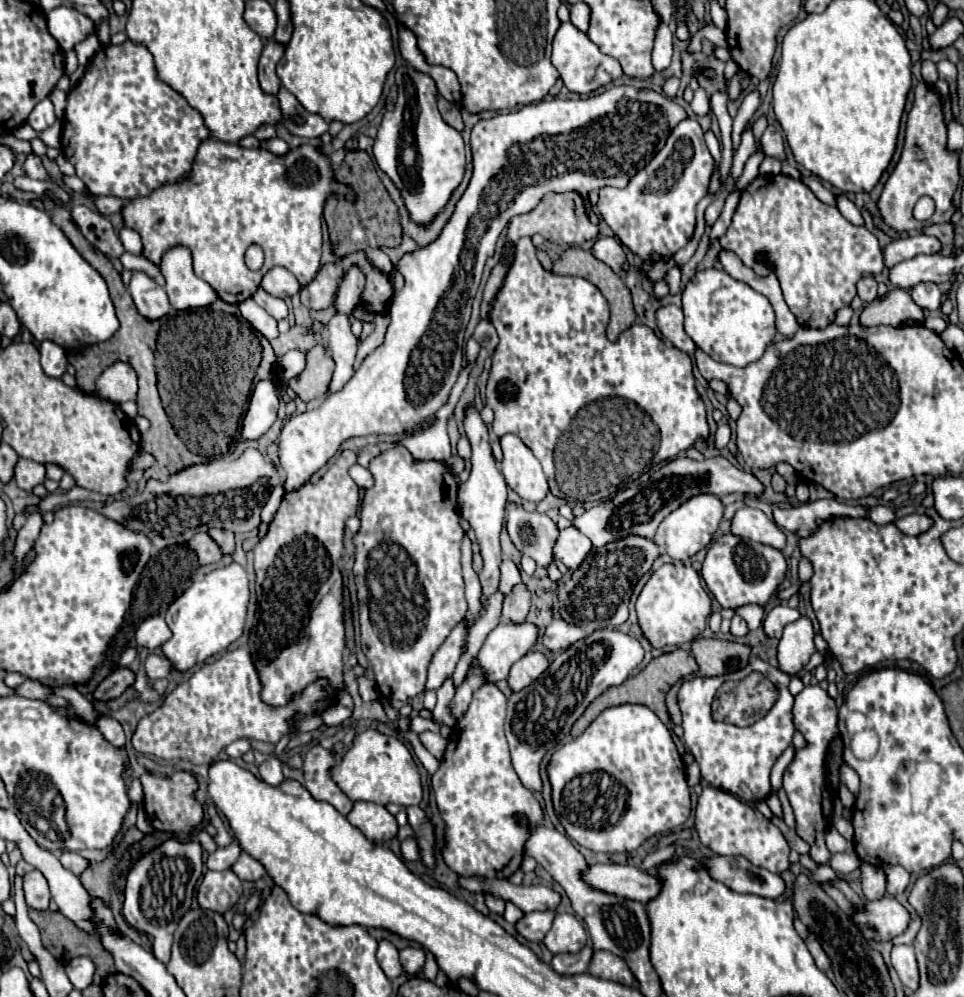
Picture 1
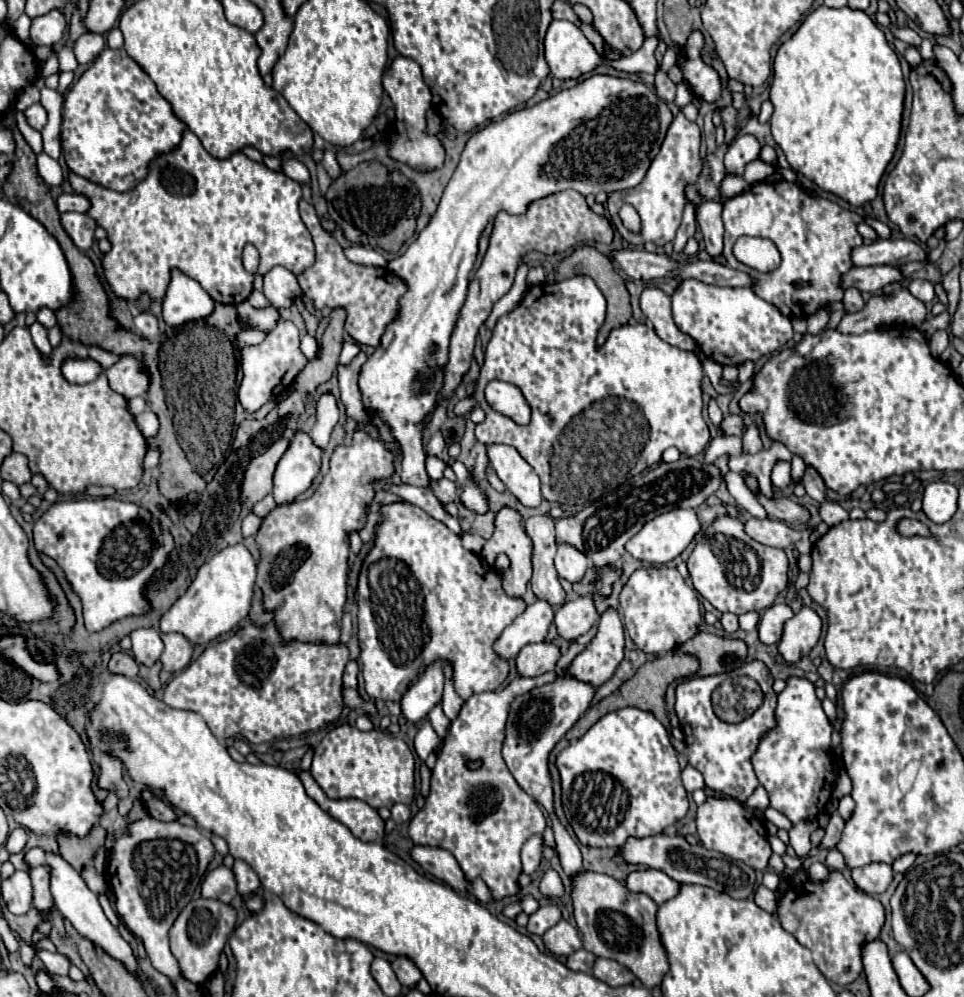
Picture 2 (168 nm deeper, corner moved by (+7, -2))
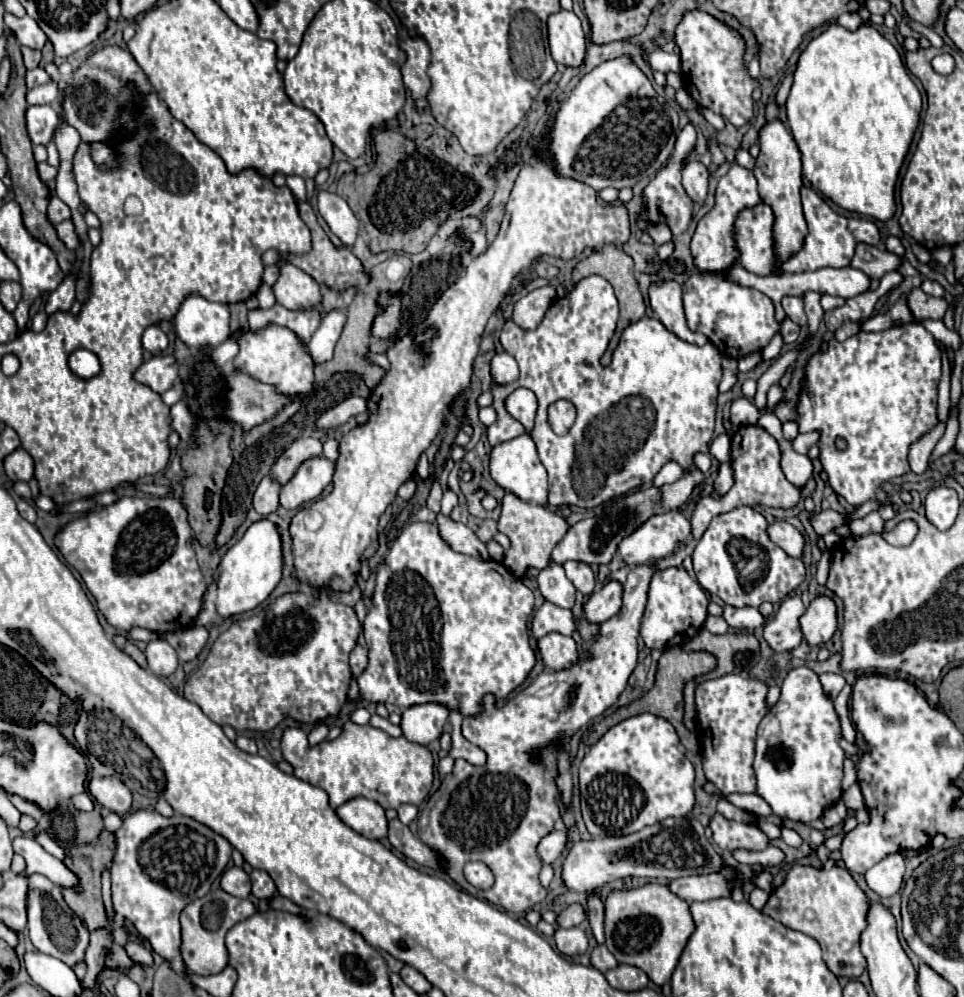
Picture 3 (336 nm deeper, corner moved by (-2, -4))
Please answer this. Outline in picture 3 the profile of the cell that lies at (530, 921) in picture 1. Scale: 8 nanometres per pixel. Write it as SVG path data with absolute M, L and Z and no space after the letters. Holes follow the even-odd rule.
M570 905L570 907L566 907L564 911L560 911L560 913L558 913L556 927L558 927L558 929L576 927L576 925L580 925L584 919L586 919L586 913L584 913L582 905Z

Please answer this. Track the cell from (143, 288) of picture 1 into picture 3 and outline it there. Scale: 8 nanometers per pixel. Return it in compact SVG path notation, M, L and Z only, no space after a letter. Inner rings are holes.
M150 325L142 335L142 345L144 345L146 351L156 355L156 353L160 353L168 347L168 337L158 325Z

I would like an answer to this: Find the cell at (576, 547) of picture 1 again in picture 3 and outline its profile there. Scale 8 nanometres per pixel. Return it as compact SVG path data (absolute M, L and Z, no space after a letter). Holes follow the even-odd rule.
M566 561L564 569L566 569L566 577L574 583L574 587L580 593L590 595L594 591L596 579L594 579L594 571L592 571L592 567L588 563L582 563L582 561Z

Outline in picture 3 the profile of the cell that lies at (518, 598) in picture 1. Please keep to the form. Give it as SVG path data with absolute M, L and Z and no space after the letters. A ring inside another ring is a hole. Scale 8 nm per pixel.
M506 491L504 501L502 501L502 515L498 519L498 531L510 539L510 549L506 551L504 565L520 579L526 579L526 569L530 569L530 567L544 569L550 561L550 553L552 553L554 545L562 539L566 529L568 529L568 523L562 517L558 517L556 513L544 509L538 503L522 501L514 493Z

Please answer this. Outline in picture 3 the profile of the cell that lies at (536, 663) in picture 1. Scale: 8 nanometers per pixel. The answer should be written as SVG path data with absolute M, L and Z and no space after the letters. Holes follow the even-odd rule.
M548 633L538 639L538 651L550 671L568 669L578 661L578 649L574 639L560 633Z

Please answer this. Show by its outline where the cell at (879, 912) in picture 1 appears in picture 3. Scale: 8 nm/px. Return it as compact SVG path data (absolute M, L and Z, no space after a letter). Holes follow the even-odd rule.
M794 865L786 881L770 893L762 913L774 917L782 925L806 933L816 939L824 951L824 963L836 977L858 979L866 971L866 959L860 953L860 935L866 929L866 913L870 911L868 895L858 887L848 869L814 869Z

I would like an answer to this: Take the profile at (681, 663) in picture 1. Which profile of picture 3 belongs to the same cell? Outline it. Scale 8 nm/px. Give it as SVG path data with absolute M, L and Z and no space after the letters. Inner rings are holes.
M668 647L668 649L664 649L664 653L662 653L662 657L660 657L660 661L658 661L658 671L656 671L656 683L654 683L654 687L652 687L650 691L646 691L644 697L632 701L632 703L626 705L626 707L616 709L612 715L608 715L608 717L604 717L600 723L596 723L596 725L592 727L592 733L590 733L590 739L588 739L588 741L590 741L590 743L596 743L612 725L616 725L616 723L620 723L620 721L624 721L624 719L628 719L628 717L632 717L632 715L652 713L652 715L664 717L666 721L670 721L670 723L674 725L674 729L676 729L676 733L678 733L682 745L684 745L688 751L698 751L698 741L696 741L696 737L694 737L694 735L684 727L684 723L682 723L682 715L684 715L682 689L684 689L686 679L694 679L694 677L698 677L698 675L704 675L704 673L712 671L714 667L716 667L716 657L710 655L710 653L706 653L706 651L692 651L692 653L690 653L690 651L684 651L684 649L680 649L680 647Z

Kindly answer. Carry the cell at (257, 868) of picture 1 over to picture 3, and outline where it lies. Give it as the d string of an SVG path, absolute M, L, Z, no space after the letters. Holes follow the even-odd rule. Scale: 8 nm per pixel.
M252 869L250 881L252 881L252 895L258 899L270 899L276 893L274 881L270 879L270 875L266 871Z

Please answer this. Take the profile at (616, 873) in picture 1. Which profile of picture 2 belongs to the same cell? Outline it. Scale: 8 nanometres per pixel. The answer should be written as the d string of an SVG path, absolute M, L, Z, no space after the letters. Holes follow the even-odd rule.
M645 869L645 871L633 871L627 879L625 885L631 891L637 893L647 893L657 905L669 901L671 897L675 897L681 889L681 883L671 879L669 875L661 873L661 871L653 871L653 869Z

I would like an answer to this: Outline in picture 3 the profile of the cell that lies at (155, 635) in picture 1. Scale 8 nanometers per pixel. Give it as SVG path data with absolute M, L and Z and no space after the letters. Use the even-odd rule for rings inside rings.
M162 639L150 641L144 653L148 659L148 669L158 677L168 677L178 667L178 655L176 655L174 647Z

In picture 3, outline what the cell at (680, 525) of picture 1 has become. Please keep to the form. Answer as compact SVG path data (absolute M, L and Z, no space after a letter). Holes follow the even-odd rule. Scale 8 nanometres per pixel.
M682 511L654 515L620 543L618 553L628 565L644 565L674 555L690 533L690 519Z

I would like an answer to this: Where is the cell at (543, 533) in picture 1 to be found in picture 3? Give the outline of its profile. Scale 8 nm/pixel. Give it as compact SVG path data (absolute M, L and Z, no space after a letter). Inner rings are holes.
M550 561L548 567L538 573L536 581L538 581L538 589L546 601L550 601L558 607L564 607L564 609L572 609L572 605L576 601L576 589L564 575L562 565L558 565L556 561Z

